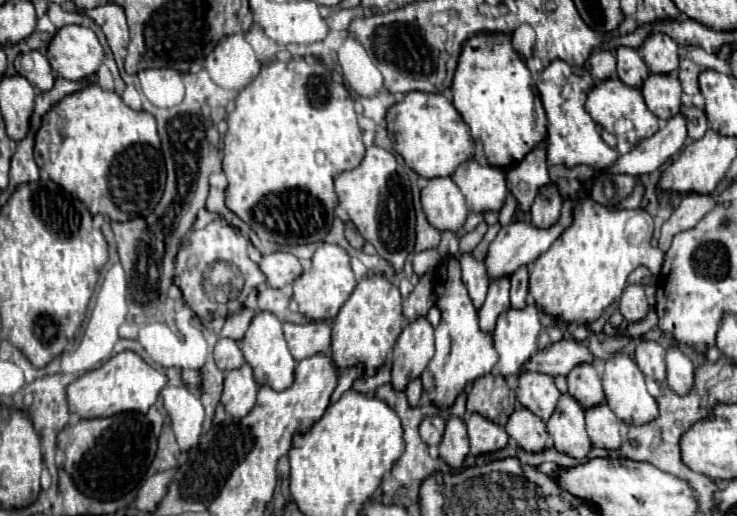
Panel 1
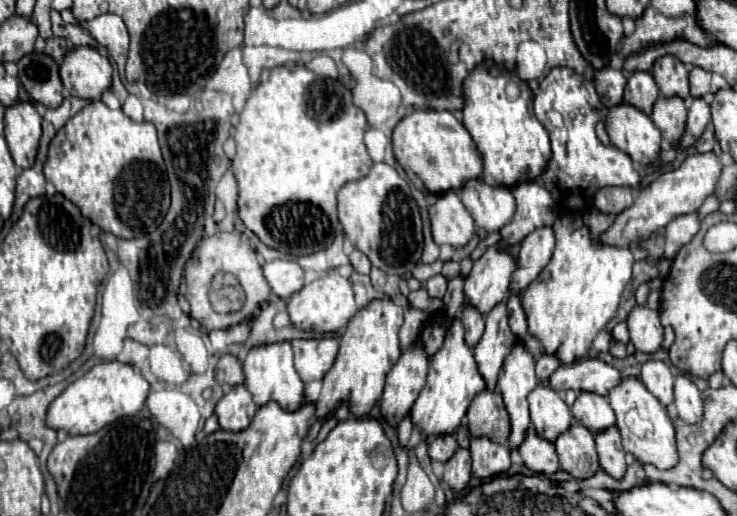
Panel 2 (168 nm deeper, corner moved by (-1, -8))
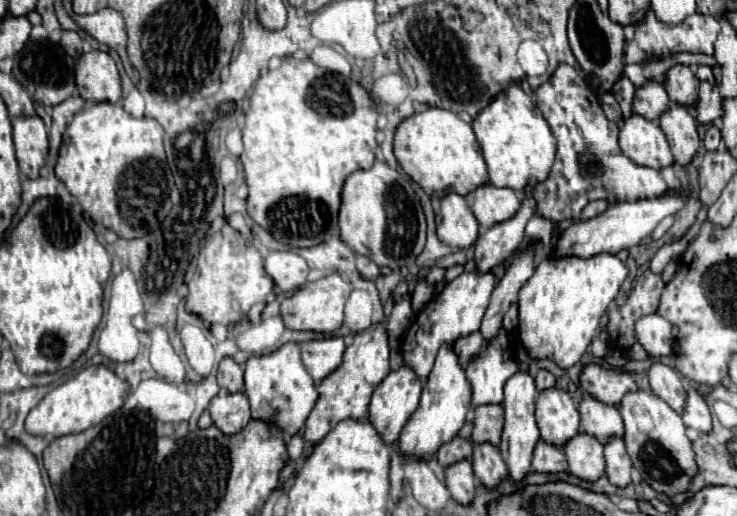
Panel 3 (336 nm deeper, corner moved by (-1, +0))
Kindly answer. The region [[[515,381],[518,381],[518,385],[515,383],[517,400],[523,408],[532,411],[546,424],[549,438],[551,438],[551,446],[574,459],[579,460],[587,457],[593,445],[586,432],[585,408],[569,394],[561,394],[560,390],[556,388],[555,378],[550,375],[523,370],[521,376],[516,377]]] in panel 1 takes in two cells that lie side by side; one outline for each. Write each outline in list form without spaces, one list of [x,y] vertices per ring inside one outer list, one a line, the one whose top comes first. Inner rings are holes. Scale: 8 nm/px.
[[[523,370],[515,381],[518,381],[518,385],[515,383],[517,400],[523,408],[532,411],[546,424],[558,406],[561,396],[560,390],[556,388],[555,378]]]
[[[561,394],[558,406],[547,420],[546,429],[551,446],[560,453],[584,459],[593,445],[585,427],[585,408],[569,394]]]

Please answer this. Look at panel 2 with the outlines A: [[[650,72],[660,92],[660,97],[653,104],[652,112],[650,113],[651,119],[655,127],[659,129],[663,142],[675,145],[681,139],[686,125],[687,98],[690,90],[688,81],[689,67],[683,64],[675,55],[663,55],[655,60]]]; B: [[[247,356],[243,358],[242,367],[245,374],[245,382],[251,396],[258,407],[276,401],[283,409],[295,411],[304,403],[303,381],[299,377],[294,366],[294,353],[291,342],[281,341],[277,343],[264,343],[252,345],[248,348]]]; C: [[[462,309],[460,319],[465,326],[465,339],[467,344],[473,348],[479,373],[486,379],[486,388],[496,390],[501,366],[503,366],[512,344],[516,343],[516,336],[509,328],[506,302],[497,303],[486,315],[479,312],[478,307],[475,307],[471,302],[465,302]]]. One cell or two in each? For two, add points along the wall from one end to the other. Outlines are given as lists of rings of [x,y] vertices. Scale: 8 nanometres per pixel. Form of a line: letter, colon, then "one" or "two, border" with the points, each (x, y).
A: two, border (660, 95), (676, 94), (686, 100)
B: one
C: two, border (484, 315), (483, 331), (473, 348)

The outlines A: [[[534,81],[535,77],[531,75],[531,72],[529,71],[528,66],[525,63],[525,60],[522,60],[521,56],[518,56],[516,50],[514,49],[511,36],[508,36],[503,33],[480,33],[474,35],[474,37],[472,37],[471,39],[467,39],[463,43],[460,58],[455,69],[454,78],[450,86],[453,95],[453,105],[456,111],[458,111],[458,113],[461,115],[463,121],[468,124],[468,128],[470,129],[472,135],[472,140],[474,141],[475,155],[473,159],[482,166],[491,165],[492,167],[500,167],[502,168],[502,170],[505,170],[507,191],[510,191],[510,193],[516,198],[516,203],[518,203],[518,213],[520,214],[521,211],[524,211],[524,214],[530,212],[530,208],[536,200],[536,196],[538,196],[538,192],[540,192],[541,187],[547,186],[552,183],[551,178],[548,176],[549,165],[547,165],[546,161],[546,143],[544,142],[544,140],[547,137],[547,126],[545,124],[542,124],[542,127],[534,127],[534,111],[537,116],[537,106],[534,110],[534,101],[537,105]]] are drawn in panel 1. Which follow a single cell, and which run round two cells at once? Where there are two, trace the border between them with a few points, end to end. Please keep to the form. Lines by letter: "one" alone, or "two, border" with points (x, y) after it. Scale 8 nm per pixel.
A: two, border (543, 142), (537, 143), (521, 159), (505, 170)

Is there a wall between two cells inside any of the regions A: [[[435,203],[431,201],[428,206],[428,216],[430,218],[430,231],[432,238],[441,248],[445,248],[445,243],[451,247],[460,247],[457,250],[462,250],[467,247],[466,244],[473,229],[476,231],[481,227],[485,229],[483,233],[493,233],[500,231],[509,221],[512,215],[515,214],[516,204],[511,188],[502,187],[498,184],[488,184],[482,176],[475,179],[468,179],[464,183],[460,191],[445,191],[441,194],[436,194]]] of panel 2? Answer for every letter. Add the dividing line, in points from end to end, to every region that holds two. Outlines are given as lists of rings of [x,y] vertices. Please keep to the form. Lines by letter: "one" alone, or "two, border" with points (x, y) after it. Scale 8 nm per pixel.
A: two, border (458, 192), (458, 196), (470, 213), (475, 227)

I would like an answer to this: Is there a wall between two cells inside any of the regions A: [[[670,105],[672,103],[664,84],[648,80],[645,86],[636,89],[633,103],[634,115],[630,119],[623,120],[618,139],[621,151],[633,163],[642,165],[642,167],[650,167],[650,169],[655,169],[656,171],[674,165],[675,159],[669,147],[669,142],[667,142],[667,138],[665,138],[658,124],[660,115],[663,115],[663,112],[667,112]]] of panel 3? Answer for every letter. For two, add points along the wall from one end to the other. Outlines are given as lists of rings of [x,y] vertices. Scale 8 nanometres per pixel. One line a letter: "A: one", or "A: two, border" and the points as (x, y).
A: two, border (634, 113), (636, 112), (657, 122)

